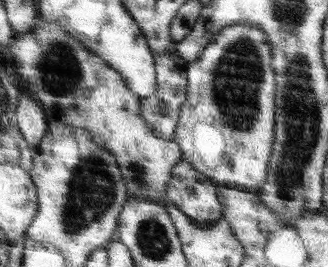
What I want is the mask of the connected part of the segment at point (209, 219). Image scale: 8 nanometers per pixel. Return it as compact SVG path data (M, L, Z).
M179 159L179 163L174 167L173 177L166 186L166 198L171 199L171 203L176 206L178 211L191 218L193 223L197 223L201 227L209 227L215 221L223 218L216 189L217 184L210 176L200 172L185 159Z

